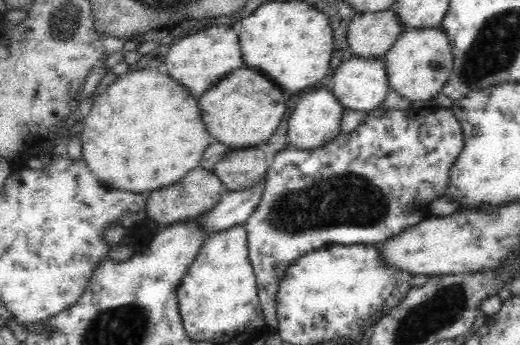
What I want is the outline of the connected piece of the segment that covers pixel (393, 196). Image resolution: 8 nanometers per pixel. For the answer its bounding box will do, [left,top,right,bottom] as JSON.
[247,105,464,329]

